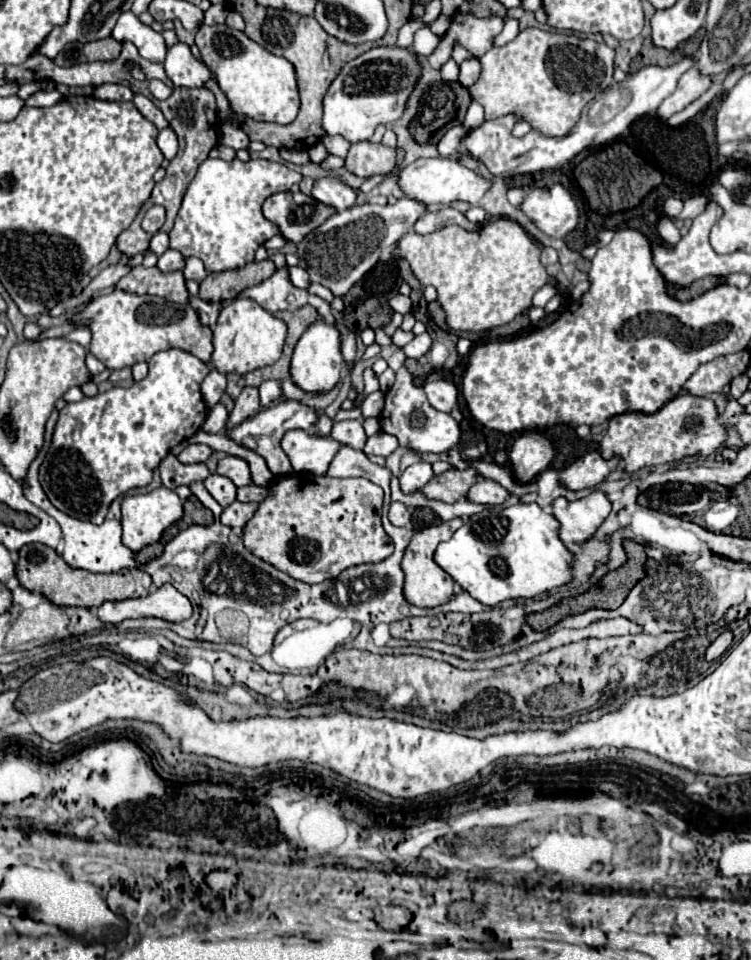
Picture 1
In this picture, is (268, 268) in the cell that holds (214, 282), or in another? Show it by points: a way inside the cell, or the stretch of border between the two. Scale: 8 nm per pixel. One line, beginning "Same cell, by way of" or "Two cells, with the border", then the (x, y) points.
Same cell, by way of (241, 280)

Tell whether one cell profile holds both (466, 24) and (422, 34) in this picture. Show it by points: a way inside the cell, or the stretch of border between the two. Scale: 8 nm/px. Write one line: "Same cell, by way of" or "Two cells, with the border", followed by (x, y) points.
Two cells, with the border (428, 56), (431, 56), (437, 50), (439, 43), (442, 41), (442, 36)

